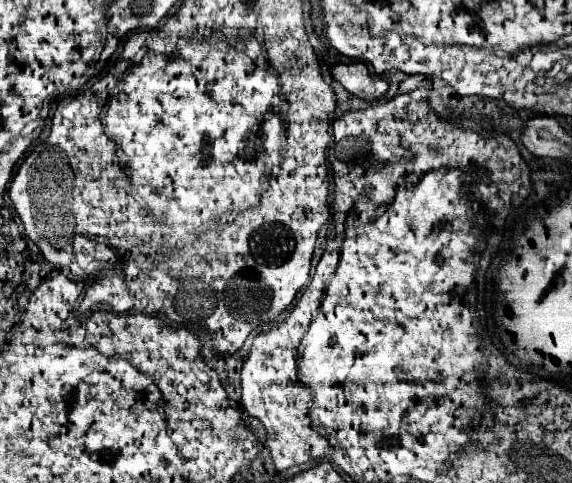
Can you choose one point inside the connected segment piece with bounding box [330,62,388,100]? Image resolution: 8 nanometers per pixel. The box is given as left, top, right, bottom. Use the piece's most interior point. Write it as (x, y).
(356, 79)

